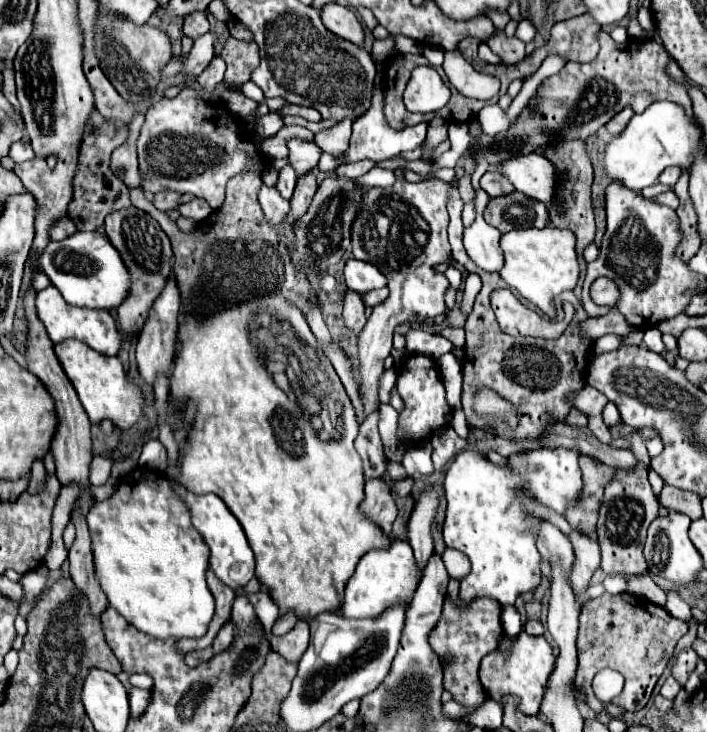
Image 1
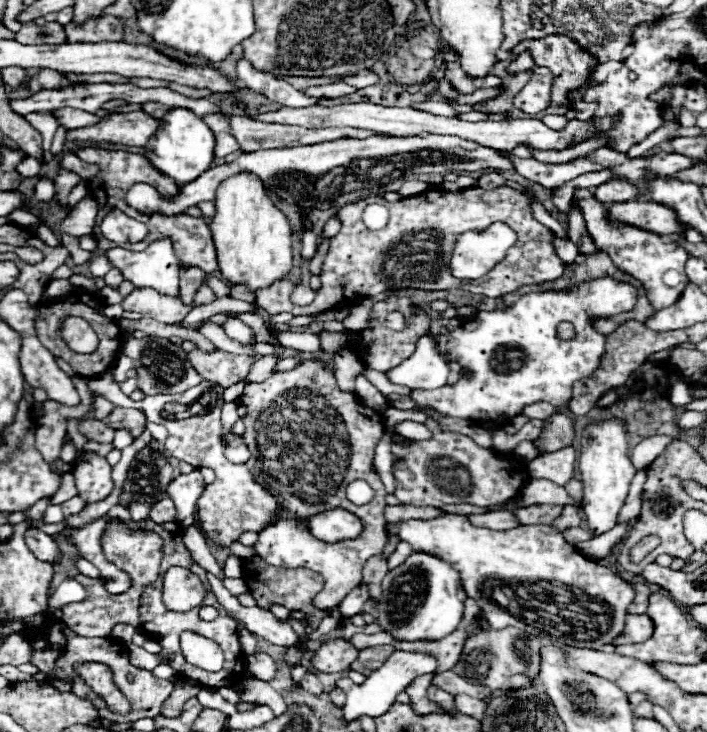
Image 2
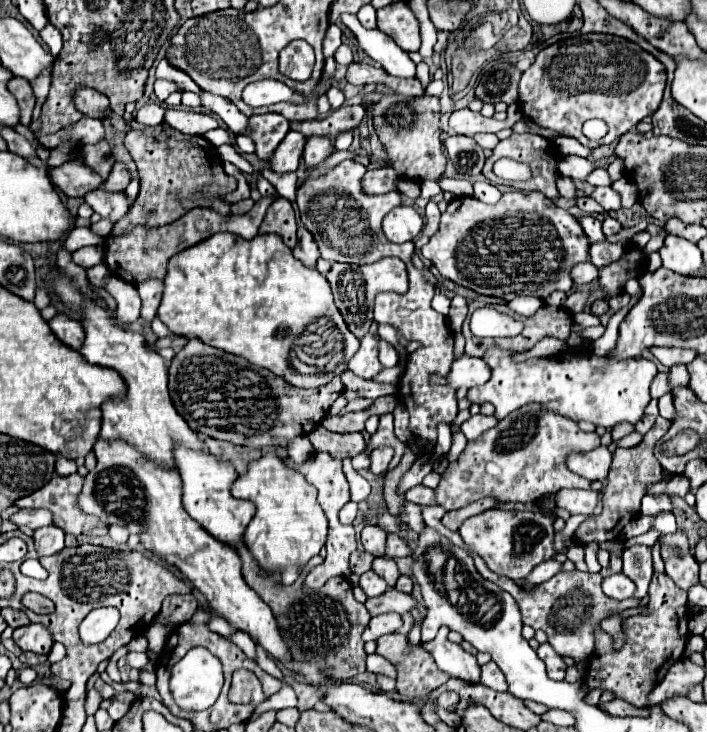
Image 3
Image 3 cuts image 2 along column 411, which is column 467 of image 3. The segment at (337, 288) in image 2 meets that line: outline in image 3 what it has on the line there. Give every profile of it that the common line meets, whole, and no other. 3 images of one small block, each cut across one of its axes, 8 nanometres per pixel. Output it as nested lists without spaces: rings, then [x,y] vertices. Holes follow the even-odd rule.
[[[534,190],[502,194],[494,206],[456,196],[442,214],[440,230],[420,252],[444,278],[510,302],[516,296],[548,298],[552,292],[570,292],[570,270],[578,262],[590,260],[590,240],[572,214]],[[472,256],[488,256],[488,266],[472,266]]]

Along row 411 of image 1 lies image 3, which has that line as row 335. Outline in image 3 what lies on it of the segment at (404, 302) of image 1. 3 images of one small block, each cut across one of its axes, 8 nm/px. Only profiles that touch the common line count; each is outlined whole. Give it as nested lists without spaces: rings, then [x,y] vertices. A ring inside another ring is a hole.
[[[366,334],[360,340],[358,352],[350,358],[348,370],[352,370],[356,376],[362,376],[370,380],[382,370],[382,364],[378,362],[378,338],[372,334]]]

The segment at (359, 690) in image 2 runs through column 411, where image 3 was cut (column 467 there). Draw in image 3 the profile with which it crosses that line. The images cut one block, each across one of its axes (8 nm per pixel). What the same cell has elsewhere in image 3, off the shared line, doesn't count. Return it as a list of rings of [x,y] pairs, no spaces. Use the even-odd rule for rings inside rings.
[[[442,626],[438,630],[436,638],[430,642],[422,642],[422,646],[434,656],[434,660],[442,672],[448,672],[452,678],[460,678],[464,682],[478,684],[480,682],[480,666],[476,662],[476,656],[462,650],[460,644],[450,642],[446,638],[448,632],[450,630],[446,626]]]

